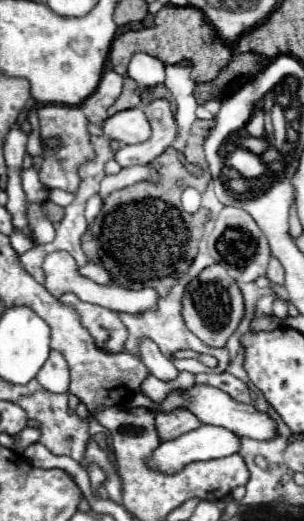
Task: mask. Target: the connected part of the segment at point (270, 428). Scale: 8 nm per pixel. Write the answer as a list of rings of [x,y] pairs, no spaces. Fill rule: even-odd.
[[[194,383],[188,389],[170,391],[166,395],[166,399],[160,403],[160,409],[164,413],[170,413],[170,411],[180,409],[180,407],[190,409],[202,423],[222,425],[222,427],[226,427],[230,431],[236,431],[242,437],[250,437],[250,439],[258,439],[258,441],[268,441],[268,439],[276,439],[276,435],[278,435],[278,423],[268,413],[258,411],[254,405],[246,405],[246,403],[240,403],[240,401],[232,399],[228,393],[224,393],[222,389],[216,389],[212,385],[198,385],[198,383]]]

